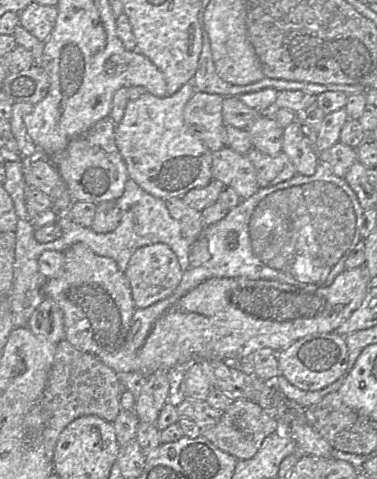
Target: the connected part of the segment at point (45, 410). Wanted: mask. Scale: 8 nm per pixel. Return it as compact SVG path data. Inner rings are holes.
M65 339L59 342L40 401L41 435L46 455L54 455L60 434L78 417L96 415L113 423L122 410L120 401L124 389L117 373L98 356L78 349Z

